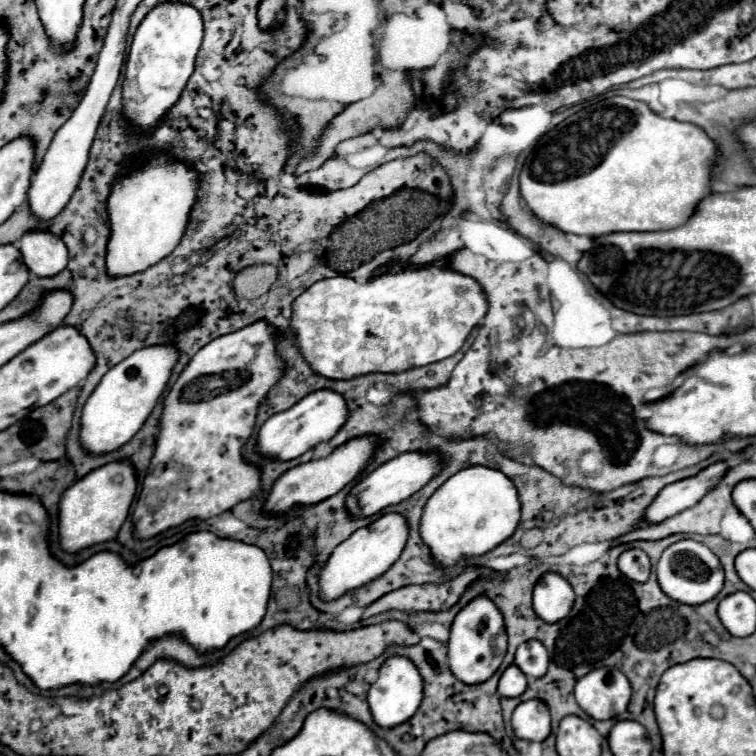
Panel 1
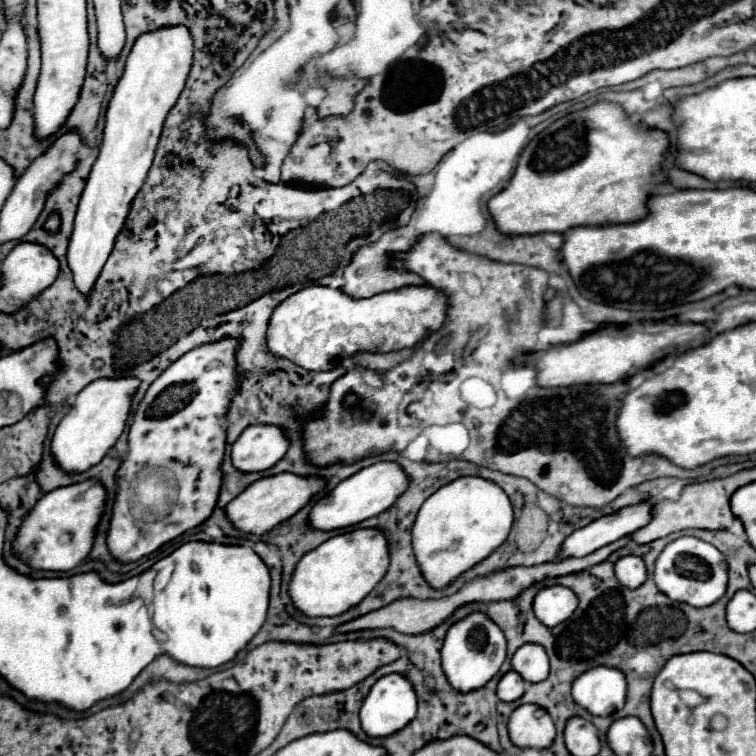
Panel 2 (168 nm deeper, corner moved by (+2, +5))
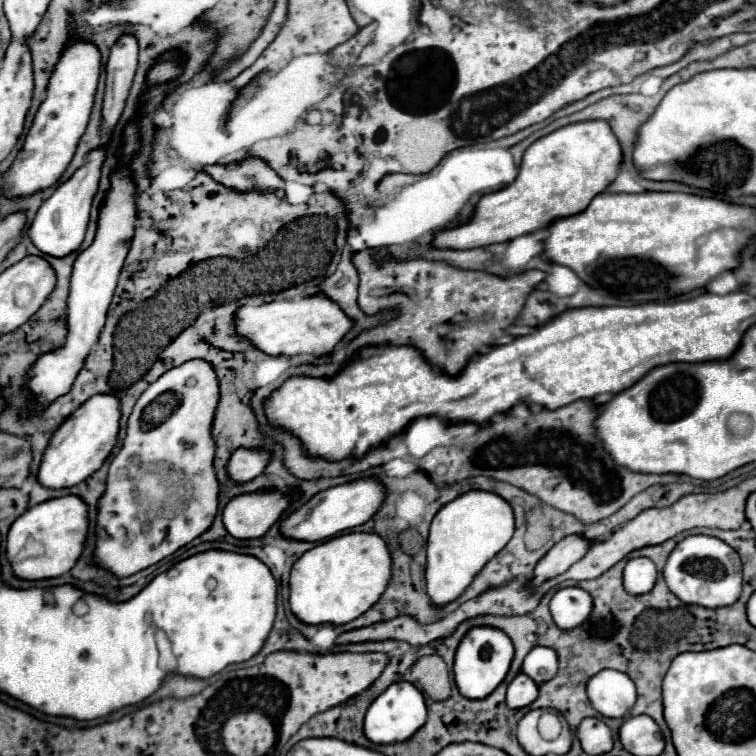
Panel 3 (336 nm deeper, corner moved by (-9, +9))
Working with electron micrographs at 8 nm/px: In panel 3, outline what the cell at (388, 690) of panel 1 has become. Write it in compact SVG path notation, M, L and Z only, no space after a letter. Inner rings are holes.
M398 681L392 683L368 707L364 717L364 735L376 745L394 745L394 743L408 741L424 723L426 723L426 703L422 691L418 691L412 683Z

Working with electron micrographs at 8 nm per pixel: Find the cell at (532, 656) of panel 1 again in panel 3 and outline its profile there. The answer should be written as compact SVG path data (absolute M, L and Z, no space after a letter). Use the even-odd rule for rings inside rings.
M534 647L526 655L524 665L522 665L522 673L526 673L538 685L552 679L556 675L556 671L558 671L558 657L548 647Z

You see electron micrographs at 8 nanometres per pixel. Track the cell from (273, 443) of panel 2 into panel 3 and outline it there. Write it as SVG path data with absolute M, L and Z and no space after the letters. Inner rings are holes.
M234 451L226 463L226 475L234 483L248 483L264 471L264 463L268 463L270 453L266 451Z

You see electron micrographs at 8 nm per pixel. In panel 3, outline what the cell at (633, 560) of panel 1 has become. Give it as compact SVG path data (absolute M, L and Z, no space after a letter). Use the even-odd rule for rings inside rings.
M646 557L630 559L624 567L624 589L630 595L644 595L654 587L656 577L658 577L656 565L650 559Z

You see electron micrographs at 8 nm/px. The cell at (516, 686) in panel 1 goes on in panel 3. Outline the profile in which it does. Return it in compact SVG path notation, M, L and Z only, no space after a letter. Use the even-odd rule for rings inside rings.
M524 673L516 675L516 679L512 679L512 683L508 685L506 691L506 705L510 709L522 709L526 705L530 705L534 699L538 697L538 685Z

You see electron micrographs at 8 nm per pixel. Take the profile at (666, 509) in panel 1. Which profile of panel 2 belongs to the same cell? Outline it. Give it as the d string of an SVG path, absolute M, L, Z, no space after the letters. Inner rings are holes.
M653 499L641 501L637 505L629 505L629 507L623 507L621 511L605 515L605 517L589 523L583 529L577 529L573 535L569 535L569 539L565 539L565 543L559 551L559 559L583 557L603 545L617 541L619 537L631 535L633 531L645 527L653 517L651 515L653 505L655 505Z

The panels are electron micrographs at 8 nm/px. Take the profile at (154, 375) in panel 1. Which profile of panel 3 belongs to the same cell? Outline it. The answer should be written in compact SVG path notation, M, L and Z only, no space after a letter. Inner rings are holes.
M94 395L78 411L74 411L52 435L42 463L38 467L38 483L48 489L74 487L102 467L118 437L120 403L114 395Z

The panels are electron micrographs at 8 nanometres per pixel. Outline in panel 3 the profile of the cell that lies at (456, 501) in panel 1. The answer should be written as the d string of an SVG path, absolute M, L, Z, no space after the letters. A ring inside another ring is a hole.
M468 491L444 505L430 527L426 593L436 607L456 601L472 583L476 573L506 547L514 533L512 507L488 491Z

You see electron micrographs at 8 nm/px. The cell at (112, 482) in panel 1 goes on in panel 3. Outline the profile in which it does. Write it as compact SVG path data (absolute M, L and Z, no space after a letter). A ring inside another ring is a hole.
M76 495L50 499L28 507L8 529L6 559L18 579L40 581L68 573L78 561L88 533L88 507ZM38 541L42 547L38 547Z

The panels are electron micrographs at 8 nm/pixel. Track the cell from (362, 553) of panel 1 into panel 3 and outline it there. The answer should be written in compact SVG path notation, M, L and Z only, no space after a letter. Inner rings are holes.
M346 533L306 551L290 573L290 609L306 625L344 625L366 613L392 575L386 543L376 533Z

